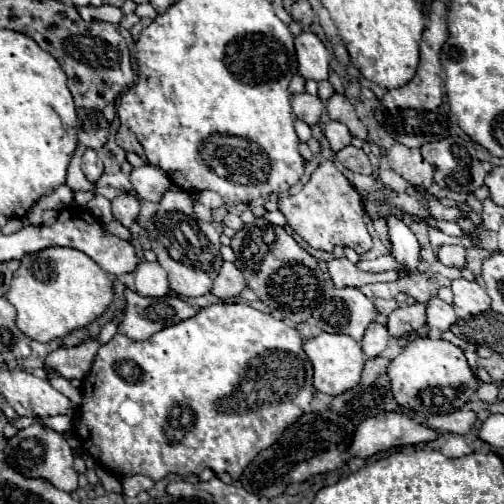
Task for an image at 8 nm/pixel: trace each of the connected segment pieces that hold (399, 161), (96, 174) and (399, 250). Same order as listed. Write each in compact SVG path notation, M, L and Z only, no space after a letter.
M392 144L386 150L386 156L388 156L390 168L412 186L418 186L422 190L432 186L432 166L422 158L418 148Z
M86 150L84 152L84 166L82 166L82 172L86 174L86 178L90 180L90 182L96 182L100 176L102 176L102 162L100 162L100 158L96 156L96 152L94 150Z
M394 214L386 216L386 226L388 226L390 242L392 242L392 256L402 266L408 266L408 270L418 270L420 246L412 230Z

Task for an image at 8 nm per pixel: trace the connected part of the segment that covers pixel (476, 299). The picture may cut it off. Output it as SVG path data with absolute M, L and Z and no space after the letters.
M458 278L452 282L454 292L454 310L458 318L470 318L482 312L490 310L490 298L478 282L468 282L464 278Z

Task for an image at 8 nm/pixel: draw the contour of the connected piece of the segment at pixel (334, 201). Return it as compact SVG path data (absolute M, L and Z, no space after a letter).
M330 160L320 162L320 166L312 172L310 180L298 194L280 196L278 210L286 216L292 230L300 234L312 248L332 252L334 246L348 246L358 254L366 254L372 248L372 236L364 220L362 196Z

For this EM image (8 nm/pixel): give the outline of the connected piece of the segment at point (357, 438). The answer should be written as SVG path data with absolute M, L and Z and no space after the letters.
M386 412L360 422L354 430L348 452L356 458L368 458L396 446L410 446L434 440L438 432L416 424L402 412Z

